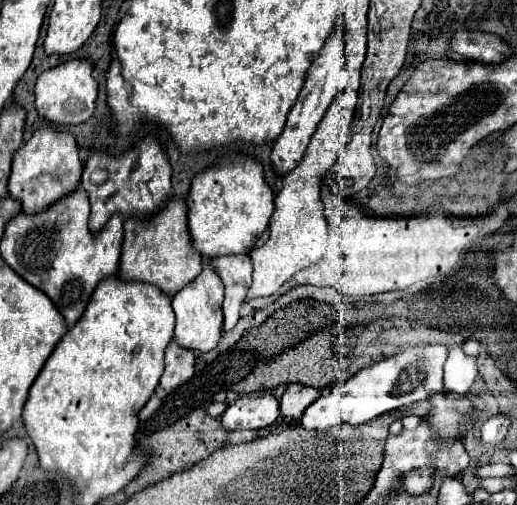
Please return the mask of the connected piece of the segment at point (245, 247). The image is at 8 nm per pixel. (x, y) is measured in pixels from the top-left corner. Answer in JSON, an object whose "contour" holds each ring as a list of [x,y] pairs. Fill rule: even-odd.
{"contour":[[[227,153],[217,165],[199,173],[187,195],[189,233],[203,257],[249,253],[273,215],[273,191],[265,183],[263,165],[243,153]]]}

